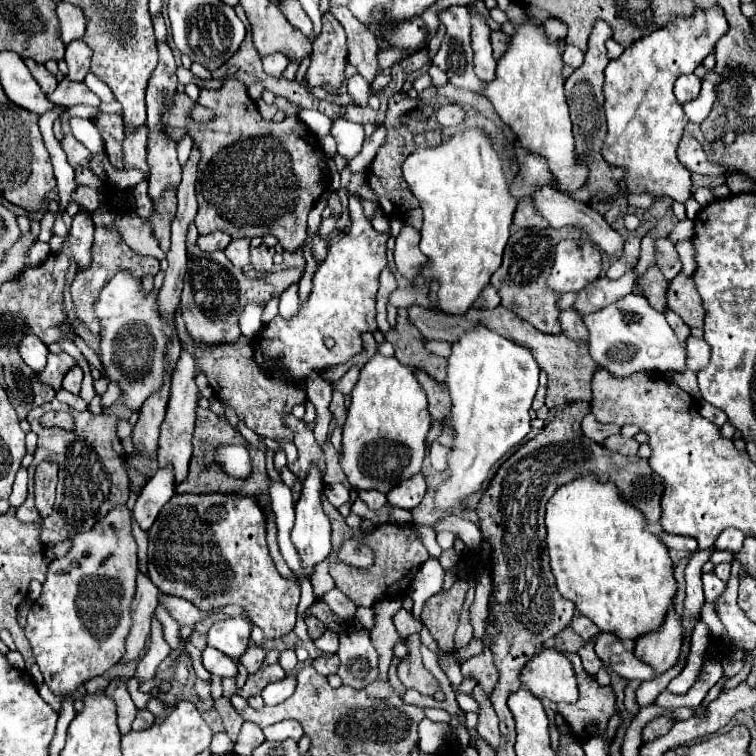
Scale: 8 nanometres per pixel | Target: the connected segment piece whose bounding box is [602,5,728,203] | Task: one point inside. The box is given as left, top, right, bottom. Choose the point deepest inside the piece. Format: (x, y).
(645, 121)

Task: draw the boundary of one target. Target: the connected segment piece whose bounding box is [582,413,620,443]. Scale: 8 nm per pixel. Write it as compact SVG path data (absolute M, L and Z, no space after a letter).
M590 413L590 415L586 415L584 421L582 421L582 433L584 433L588 439L592 439L592 441L602 443L606 437L610 437L610 435L614 435L614 433L620 433L620 427L618 427L618 425L604 425L604 423L596 421L596 417Z

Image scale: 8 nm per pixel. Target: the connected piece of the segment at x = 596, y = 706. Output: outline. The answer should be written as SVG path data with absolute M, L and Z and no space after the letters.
M564 653L564 655L574 665L580 699L576 703L560 703L558 713L564 717L566 723L570 723L570 729L574 729L574 735L580 741L586 741L606 731L610 717L616 713L616 695L612 687L598 685L596 679L592 679L582 669L580 657L576 653Z

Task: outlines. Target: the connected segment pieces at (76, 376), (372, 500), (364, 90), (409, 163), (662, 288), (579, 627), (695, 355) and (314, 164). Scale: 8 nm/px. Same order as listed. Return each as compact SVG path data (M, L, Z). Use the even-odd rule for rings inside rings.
M74 365L74 367L66 373L62 387L68 389L68 391L72 391L74 395L78 395L78 391L80 391L80 383L82 383L82 369L80 369L78 365Z
M368 489L368 491L356 491L358 499L362 499L370 509L380 509L386 505L386 495L380 493L380 491L374 491L374 489Z
M354 75L346 81L348 85L348 93L352 95L354 103L358 107L366 107L368 105L368 99L370 99L370 85L362 79L362 75Z
M466 129L440 147L416 149L404 163L404 179L414 189L424 211L420 247L428 257L428 267L406 289L396 289L390 303L396 307L420 305L438 313L464 315L490 277L502 263L502 253L510 237L516 199L508 193L496 151L488 145L488 135L480 129ZM430 283L438 283L436 303L430 301Z
M650 265L642 277L636 281L636 293L644 295L654 309L664 311L666 307L666 279L656 265Z
M576 615L576 617L572 619L570 627L572 627L584 641L586 641L586 639L594 639L596 633L598 633L598 627L596 627L588 617L584 617L584 615Z
M688 337L686 341L686 367L694 373L698 373L700 369L704 369L710 361L710 347L704 339L696 339L696 337Z
M228 79L220 91L206 91L202 89L200 105L210 107L216 117L212 123L206 125L194 125L192 121L186 121L188 111L192 109L192 100L184 93L166 100L163 121L166 125L164 133L173 139L176 144L186 134L192 135L198 149L202 151L202 159L198 165L198 183L196 183L196 197L198 197L198 215L196 215L196 227L200 235L212 233L212 231L224 231L232 239L242 237L254 237L254 235L276 235L282 243L282 247L290 253L298 253L308 243L308 211L318 203L322 193L330 187L328 179L328 167L324 165L324 153L320 151L320 143L312 131L306 129L306 125L298 117L286 117L282 123L268 123L256 113L254 101L246 93L246 85Z

